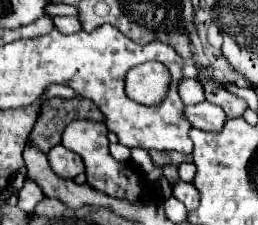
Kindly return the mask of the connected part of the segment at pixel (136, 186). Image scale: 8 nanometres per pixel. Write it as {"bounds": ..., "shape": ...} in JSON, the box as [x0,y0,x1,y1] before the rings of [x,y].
{"bounds":[62,121,146,201],"shape":[[[74,121],[66,127],[66,131],[62,135],[62,145],[72,149],[74,153],[78,153],[84,159],[86,177],[88,177],[90,187],[94,187],[96,191],[102,191],[110,197],[138,201],[142,197],[142,193],[146,195],[146,191],[142,189],[142,173],[128,163],[118,163],[116,159],[112,159],[112,155],[108,151],[108,137],[106,135],[108,135],[108,129],[104,123]]]}

